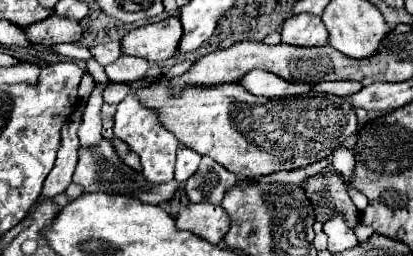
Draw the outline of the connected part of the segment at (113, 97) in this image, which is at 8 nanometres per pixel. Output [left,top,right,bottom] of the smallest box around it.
[103,82,129,104]

